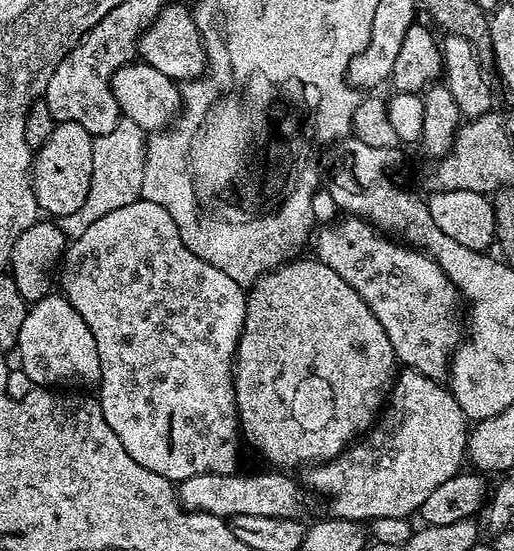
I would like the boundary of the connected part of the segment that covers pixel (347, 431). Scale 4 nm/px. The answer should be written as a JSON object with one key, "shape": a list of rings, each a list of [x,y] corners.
{"shape":[[[298,258],[282,264],[275,268],[251,285],[247,292],[245,302],[245,321],[241,336],[237,340],[237,355],[233,366],[233,389],[235,390],[235,402],[237,403],[237,419],[239,421],[239,432],[246,441],[250,440],[267,459],[272,467],[277,470],[293,470],[300,464],[312,466],[326,460],[333,460],[340,452],[344,452],[354,440],[373,427],[387,397],[393,387],[395,379],[395,357],[391,350],[391,342],[387,342],[387,334],[383,334],[383,326],[379,326],[379,318],[371,314],[367,302],[359,298],[331,266],[322,264],[316,258]]]}

